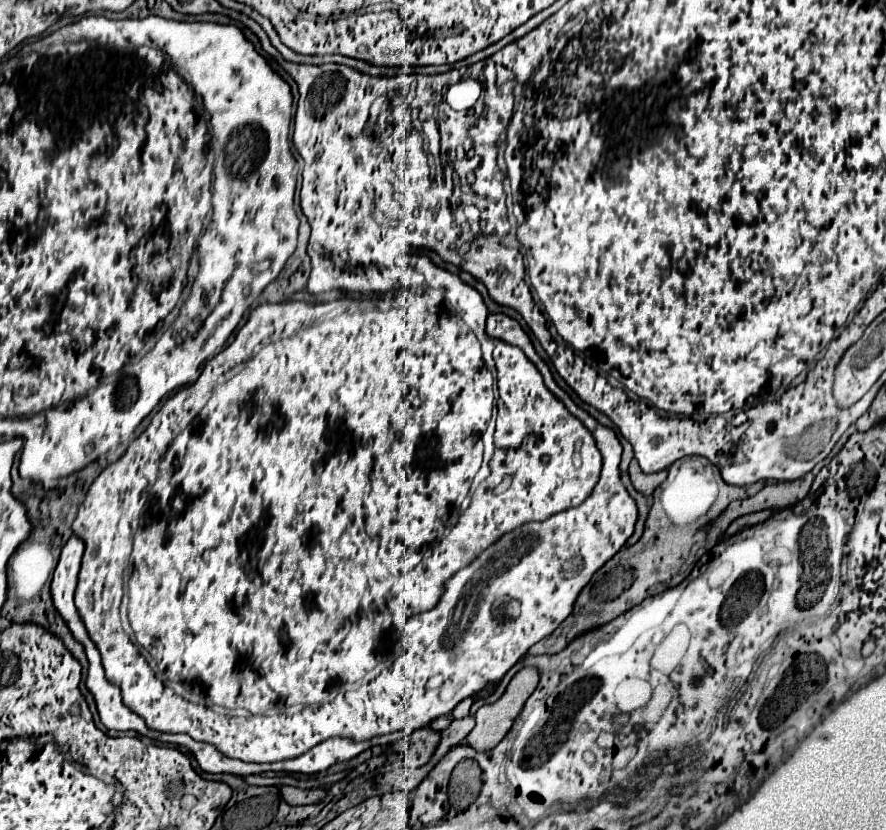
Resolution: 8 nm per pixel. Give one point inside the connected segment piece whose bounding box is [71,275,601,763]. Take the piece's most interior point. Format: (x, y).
(308, 533)

